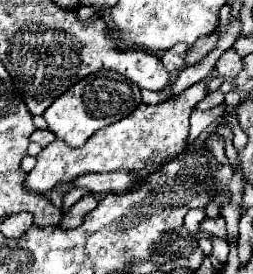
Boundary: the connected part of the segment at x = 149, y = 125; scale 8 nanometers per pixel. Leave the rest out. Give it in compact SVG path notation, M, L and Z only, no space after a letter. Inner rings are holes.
M200 81L186 91L156 103L156 105L138 105L130 117L124 117L122 121L116 121L114 125L100 129L94 133L94 137L78 149L68 147L62 139L56 139L48 147L44 147L38 155L36 167L26 177L26 187L34 193L46 195L58 181L70 181L70 177L80 177L82 173L104 173L104 171L140 171L142 167L154 163L160 165L164 161L170 161L178 153L182 153L188 145L188 133L190 133L190 113L192 109L206 97L206 81Z

